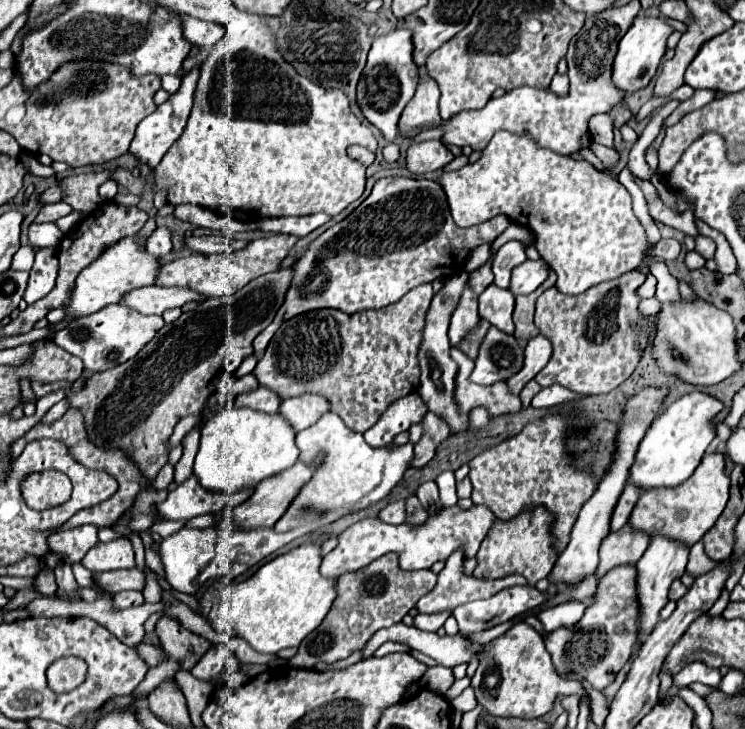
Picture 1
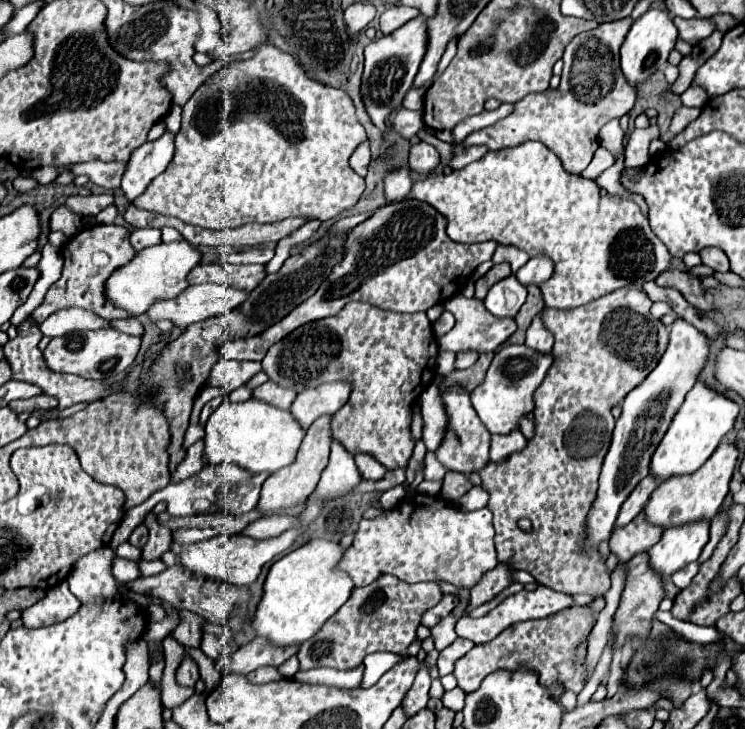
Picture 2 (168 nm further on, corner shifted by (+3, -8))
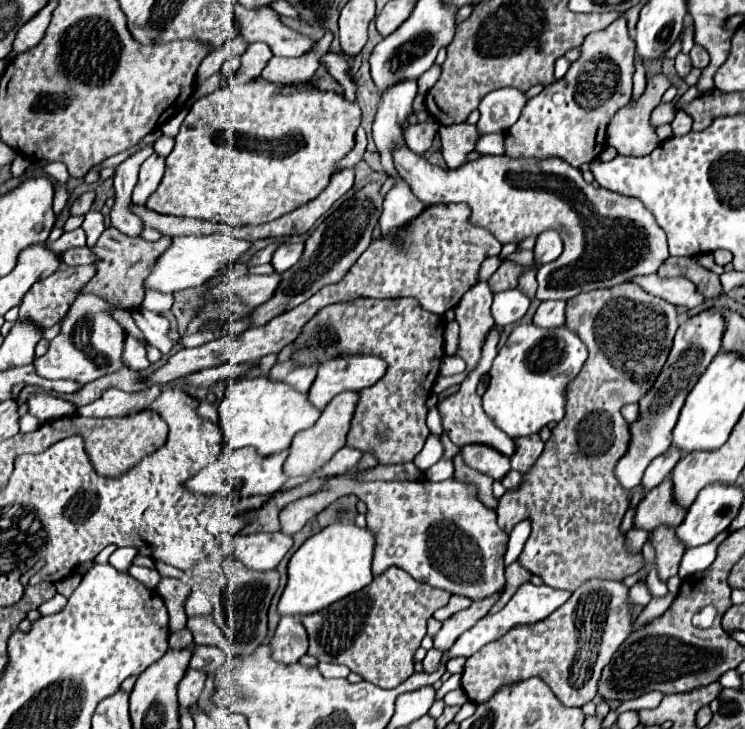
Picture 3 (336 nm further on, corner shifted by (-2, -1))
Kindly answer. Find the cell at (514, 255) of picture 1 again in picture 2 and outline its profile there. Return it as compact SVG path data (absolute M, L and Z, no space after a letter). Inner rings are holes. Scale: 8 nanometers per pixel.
M511 274L509 278L491 286L483 304L497 318L515 318L515 314L519 312L519 308L525 302L525 296L527 296L527 290Z

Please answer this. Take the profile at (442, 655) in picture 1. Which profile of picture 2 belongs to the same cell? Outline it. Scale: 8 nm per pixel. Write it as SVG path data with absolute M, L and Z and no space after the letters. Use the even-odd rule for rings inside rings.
M571 606L543 620L517 622L515 626L503 630L495 640L473 646L463 658L457 660L453 672L457 678L457 686L465 694L471 694L479 688L481 680L495 670L515 672L519 668L527 668L539 676L541 686L549 690L553 700L559 700L559 696L565 690L579 694L585 686L587 670L585 670L585 656L577 658L577 648L589 642L595 622L597 622L597 614L589 606Z

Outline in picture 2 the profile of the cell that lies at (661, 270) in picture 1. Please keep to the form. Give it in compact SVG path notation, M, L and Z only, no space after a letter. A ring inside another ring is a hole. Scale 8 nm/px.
M677 320L671 326L669 346L659 360L657 368L641 382L635 390L631 390L623 400L623 412L617 420L611 448L605 456L603 470L599 476L599 494L587 518L587 546L597 546L603 540L609 540L611 530L615 526L615 518L619 514L619 506L627 500L631 490L649 474L651 454L659 446L663 434L667 432L673 416L681 408L687 392L697 382L697 376L705 368L709 358L709 340L695 326L685 320Z

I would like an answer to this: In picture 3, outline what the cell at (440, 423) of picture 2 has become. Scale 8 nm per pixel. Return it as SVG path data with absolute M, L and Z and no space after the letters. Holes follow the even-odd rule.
M492 327L492 329L488 331L488 335L484 337L482 357L480 357L476 369L472 369L472 371L466 375L466 379L464 379L464 383L460 385L458 393L454 393L454 395L450 395L450 397L446 397L446 399L442 399L442 401L438 403L438 411L440 411L440 417L442 417L442 429L444 429L444 433L450 437L450 441L452 441L454 445L464 447L464 445L468 445L468 443L486 443L486 445L490 445L490 447L494 447L494 449L498 449L498 451L502 451L504 455L510 457L510 455L514 453L514 441L512 441L508 435L504 435L504 433L484 415L482 399L476 395L476 385L478 385L480 377L490 371L492 359L494 359L496 353L498 353L498 351L496 351L498 339L500 339L500 329Z

